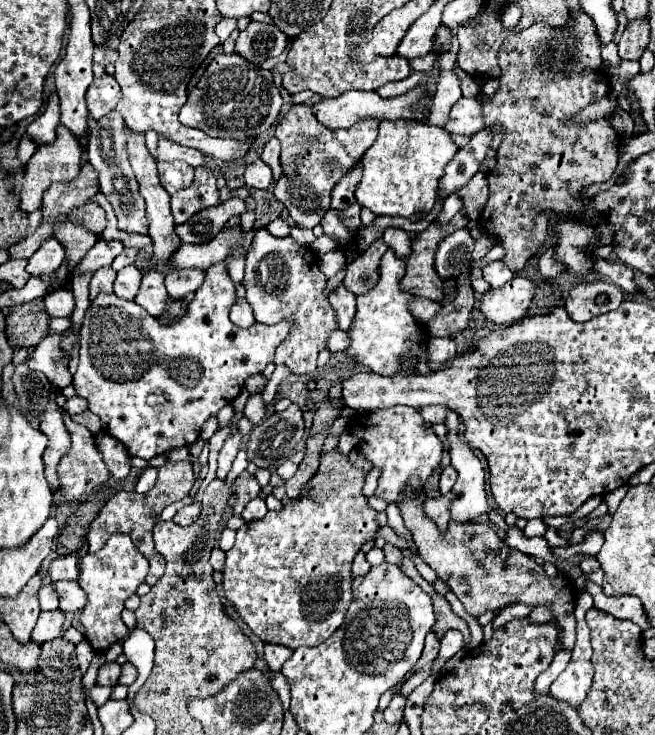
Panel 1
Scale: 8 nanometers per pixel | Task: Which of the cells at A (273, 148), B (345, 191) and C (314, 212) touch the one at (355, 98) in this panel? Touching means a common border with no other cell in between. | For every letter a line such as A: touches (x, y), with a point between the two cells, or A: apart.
A: apart
B: apart
C: touches (340, 128)

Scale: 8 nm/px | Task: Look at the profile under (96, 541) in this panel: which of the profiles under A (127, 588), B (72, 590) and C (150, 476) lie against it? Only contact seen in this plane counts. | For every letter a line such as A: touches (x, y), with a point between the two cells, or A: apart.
A: touches (135, 547)
B: apart
C: touches (151, 488)

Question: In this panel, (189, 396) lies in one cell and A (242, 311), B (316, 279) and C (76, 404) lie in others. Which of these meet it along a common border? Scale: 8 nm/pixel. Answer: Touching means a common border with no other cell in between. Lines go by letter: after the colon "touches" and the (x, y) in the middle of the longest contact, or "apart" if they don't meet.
A: touches (233, 322)
B: touches (276, 323)
C: touches (84, 398)

